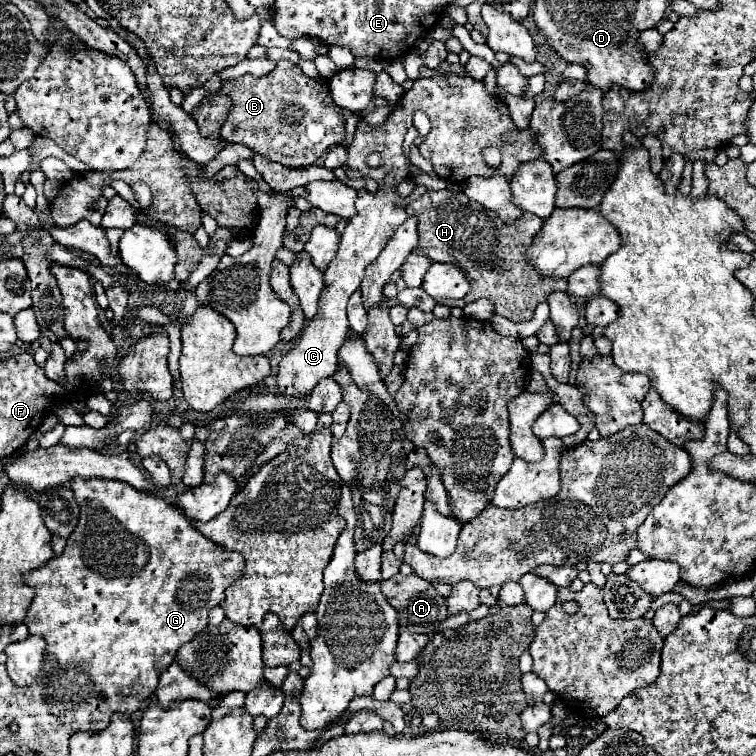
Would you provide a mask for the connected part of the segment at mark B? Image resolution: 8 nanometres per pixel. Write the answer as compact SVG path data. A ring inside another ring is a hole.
M277 61L275 69L263 77L255 75L241 75L239 79L225 81L221 87L223 95L229 95L233 105L229 109L229 117L221 127L221 139L227 143L245 143L255 153L265 155L271 161L277 161L285 167L301 167L313 165L321 159L333 145L345 139L345 117L337 111L335 103L331 101L327 81L307 77L295 63L291 61Z

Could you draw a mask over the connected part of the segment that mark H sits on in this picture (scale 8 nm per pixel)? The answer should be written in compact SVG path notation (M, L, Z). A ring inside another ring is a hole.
M425 191L419 199L407 205L409 215L419 217L419 249L439 263L453 263L469 279L471 293L465 295L467 303L489 299L497 315L515 323L533 319L535 305L545 301L553 291L565 291L567 281L559 277L539 275L525 259L525 249L533 241L543 219L533 213L523 213L517 221L505 223L501 217L485 209L481 203L471 201L463 191Z

